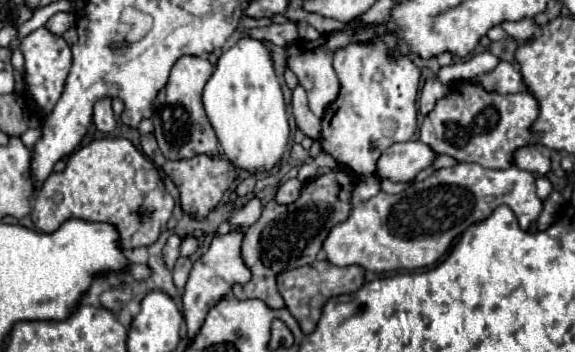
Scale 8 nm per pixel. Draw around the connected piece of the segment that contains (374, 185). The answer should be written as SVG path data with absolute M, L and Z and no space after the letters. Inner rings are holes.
M375 175L359 181L357 187L355 187L355 191L353 191L353 201L367 201L369 197L377 195L379 193L379 183L381 181Z

